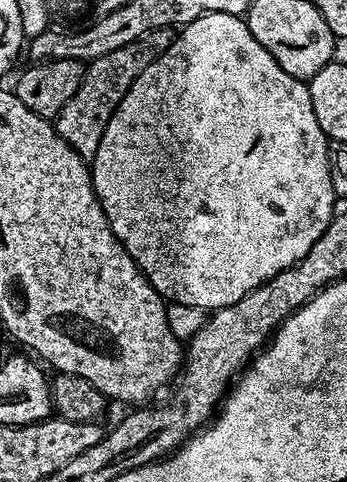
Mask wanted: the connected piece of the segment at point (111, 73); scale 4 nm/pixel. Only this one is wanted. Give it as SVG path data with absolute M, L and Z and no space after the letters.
M155 29L142 35L134 43L126 43L126 47L118 47L118 51L110 51L98 59L87 62L84 78L78 91L74 91L74 95L70 95L66 107L62 107L62 111L54 118L56 133L79 157L90 159L96 154L98 143L102 143L102 135L106 131L106 123L110 123L118 103L126 95L126 91L132 86L134 79L138 75L142 75L142 71L146 71L146 67L150 67L150 63L154 63L154 59L158 59L158 55L162 55L170 47L173 36L172 29Z

